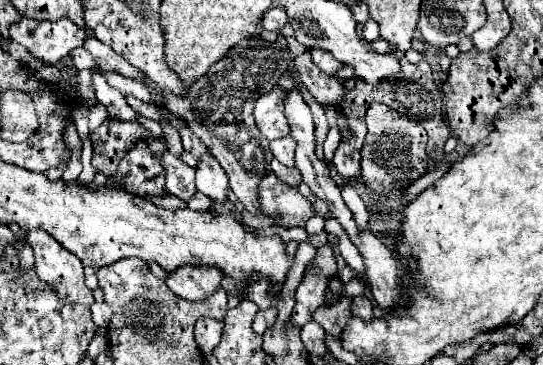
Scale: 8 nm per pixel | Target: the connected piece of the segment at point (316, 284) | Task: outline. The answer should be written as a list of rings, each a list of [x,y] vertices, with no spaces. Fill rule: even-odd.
[[[330,245],[318,249],[318,255],[312,259],[310,271],[304,275],[302,283],[296,289],[296,305],[290,315],[290,327],[304,327],[312,321],[314,311],[324,303],[324,291],[328,279],[336,275],[336,261]]]

